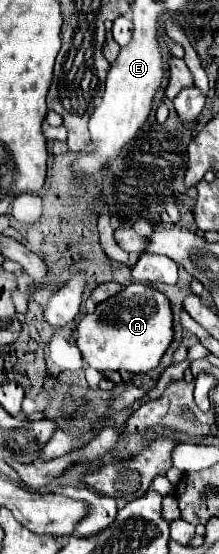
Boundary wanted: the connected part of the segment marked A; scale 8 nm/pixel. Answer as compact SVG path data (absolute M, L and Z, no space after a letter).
M130 284L116 296L100 302L94 312L84 314L74 332L76 348L94 370L144 374L158 366L172 342L172 310L166 296L158 290L146 284Z

